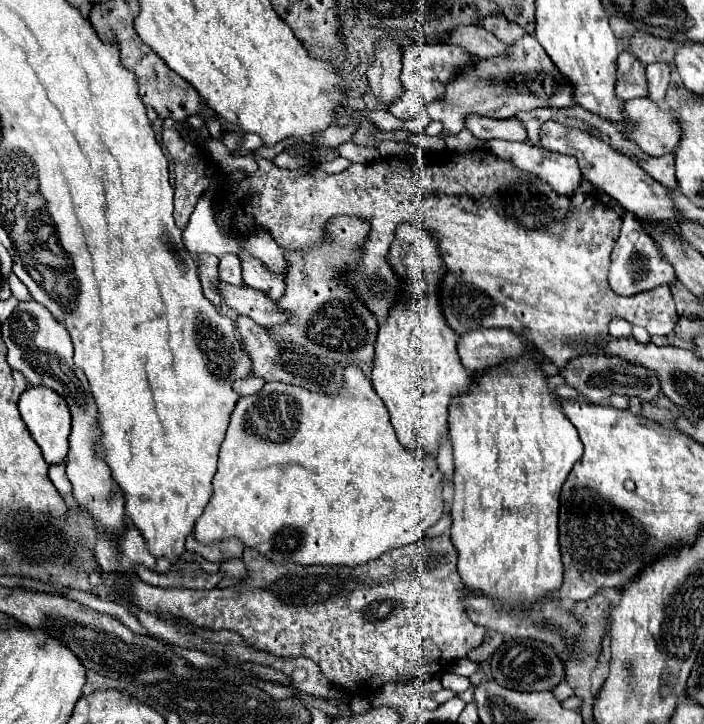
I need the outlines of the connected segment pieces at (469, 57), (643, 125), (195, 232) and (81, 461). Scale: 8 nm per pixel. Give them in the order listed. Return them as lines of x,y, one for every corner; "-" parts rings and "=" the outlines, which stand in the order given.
410,44
402,50
402,86
404,86
404,94
400,98
400,102
394,102
394,106
388,108
388,112
392,116
396,116
400,120
400,114
404,118
412,118
416,116
418,110
422,110
426,104
434,102
436,98
442,98
446,92
446,86
460,74
472,70
478,66
478,56
470,54
468,50
454,46
454,44
=
636,98
624,104
624,112
628,114
628,122
622,122
620,130
644,154
664,156
676,148
680,126
676,126
670,110
662,110
654,102
648,102
648,98
=
206,194
198,200
196,210
190,216
190,222
184,230
184,246
190,254
212,254
222,258
224,254
238,254
236,238
226,238
216,224
216,204
212,194
=
34,300
30,302
20,302
16,310
10,314
8,322
2,324
2,340
8,348
8,364
12,370
18,370
24,374
28,384
32,386
46,386
54,392
58,392
72,414
72,432
70,432
70,452
66,456
66,474
74,486
74,502
78,508
86,510
104,534
110,534
112,538
120,538
124,530
128,528
126,524
126,498
112,478
112,470
108,464
96,456
96,442
102,438
100,426
98,426
98,408
96,400
90,392
88,378
80,368
74,366
72,362
72,340
64,326
56,322
56,318
40,304

